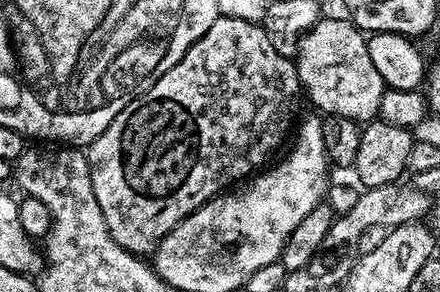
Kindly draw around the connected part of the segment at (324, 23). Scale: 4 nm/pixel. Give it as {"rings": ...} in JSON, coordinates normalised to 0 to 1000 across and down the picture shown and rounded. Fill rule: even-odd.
{"rings":[[[730,58],[682,134],[668,212],[689,322],[723,377],[800,408],[816,428],[857,404],[877,301],[859,236],[841,212],[830,110],[807,79]]]}

